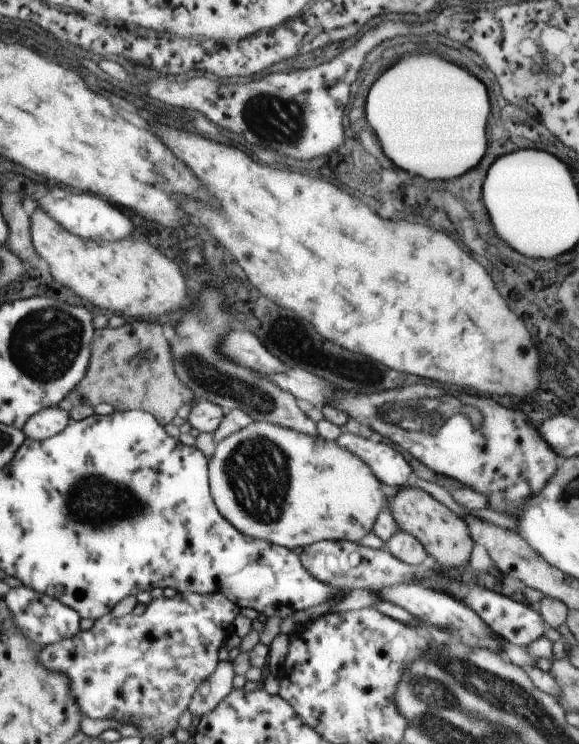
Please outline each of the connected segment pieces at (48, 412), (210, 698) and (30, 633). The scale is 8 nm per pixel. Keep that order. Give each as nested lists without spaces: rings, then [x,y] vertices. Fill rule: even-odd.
[[[61,406],[51,407],[41,411],[29,421],[24,428],[29,438],[36,441],[46,441],[55,435],[61,434],[73,423],[71,412],[67,412]]]
[[[222,662],[217,671],[194,692],[188,709],[191,716],[202,718],[213,712],[217,705],[233,692],[234,677],[233,662]]]
[[[22,586],[14,588],[3,596],[3,600],[10,608],[11,616],[20,631],[39,648],[63,642],[76,637],[82,631],[82,616],[74,608],[66,606],[59,599]]]

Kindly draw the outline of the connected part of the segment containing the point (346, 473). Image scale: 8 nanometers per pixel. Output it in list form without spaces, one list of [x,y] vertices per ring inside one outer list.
[[[253,421],[243,430],[216,443],[209,470],[210,493],[220,515],[240,533],[290,551],[302,550],[325,539],[357,543],[373,531],[377,517],[389,508],[381,481],[358,456],[337,446],[334,441],[326,442],[320,436],[313,438],[263,421]]]

